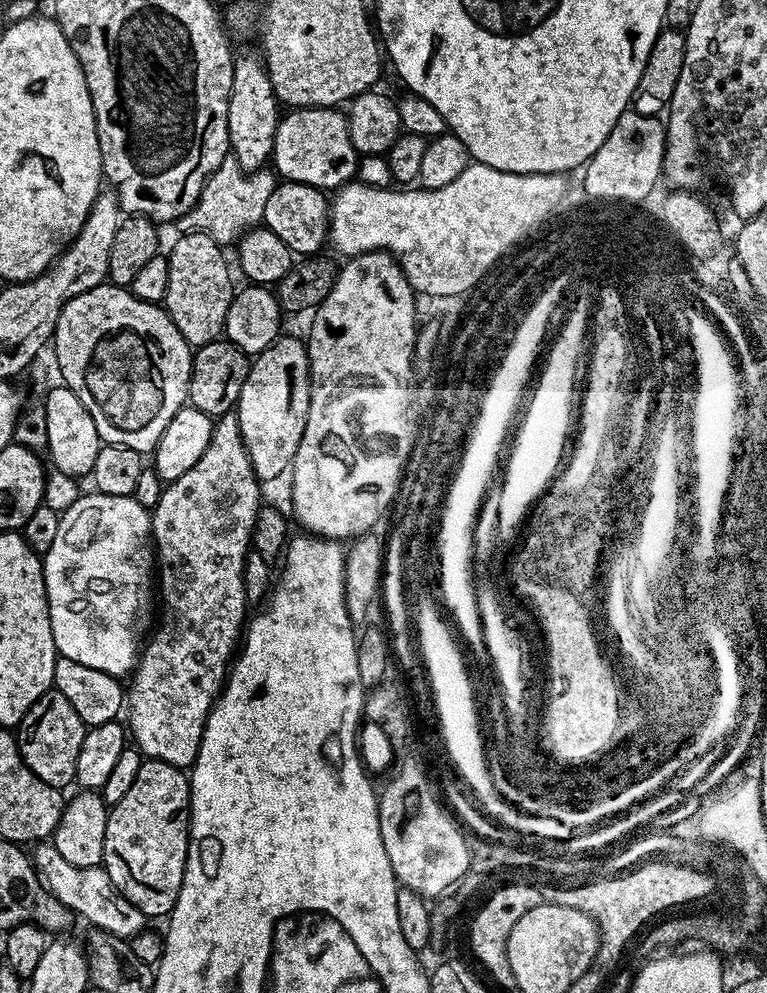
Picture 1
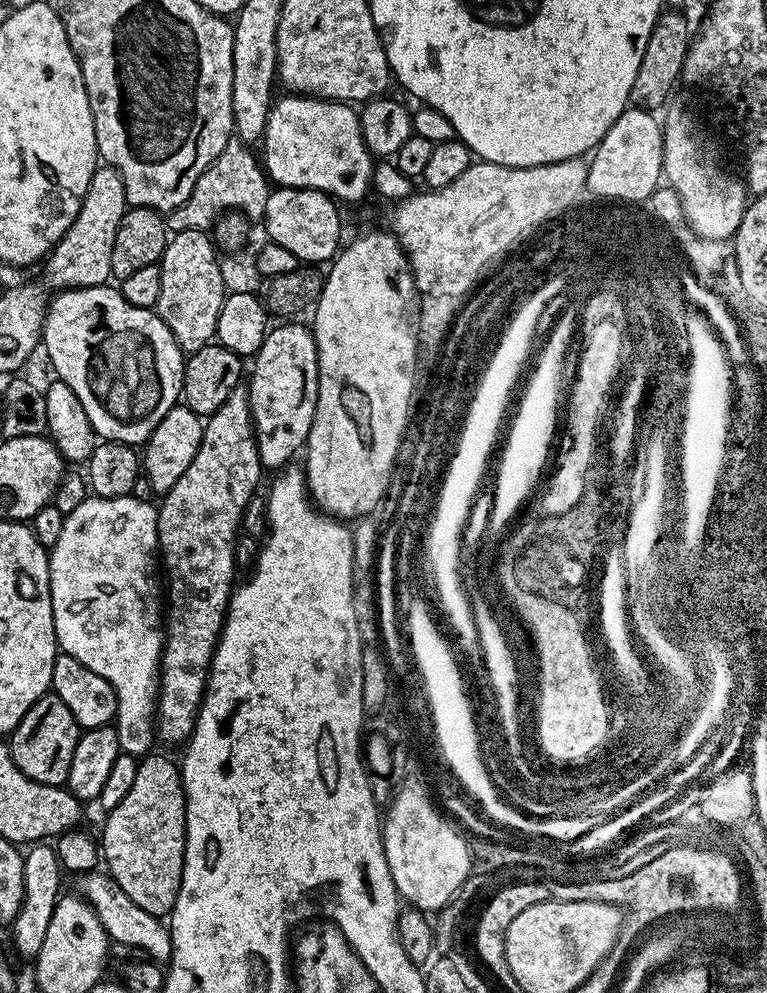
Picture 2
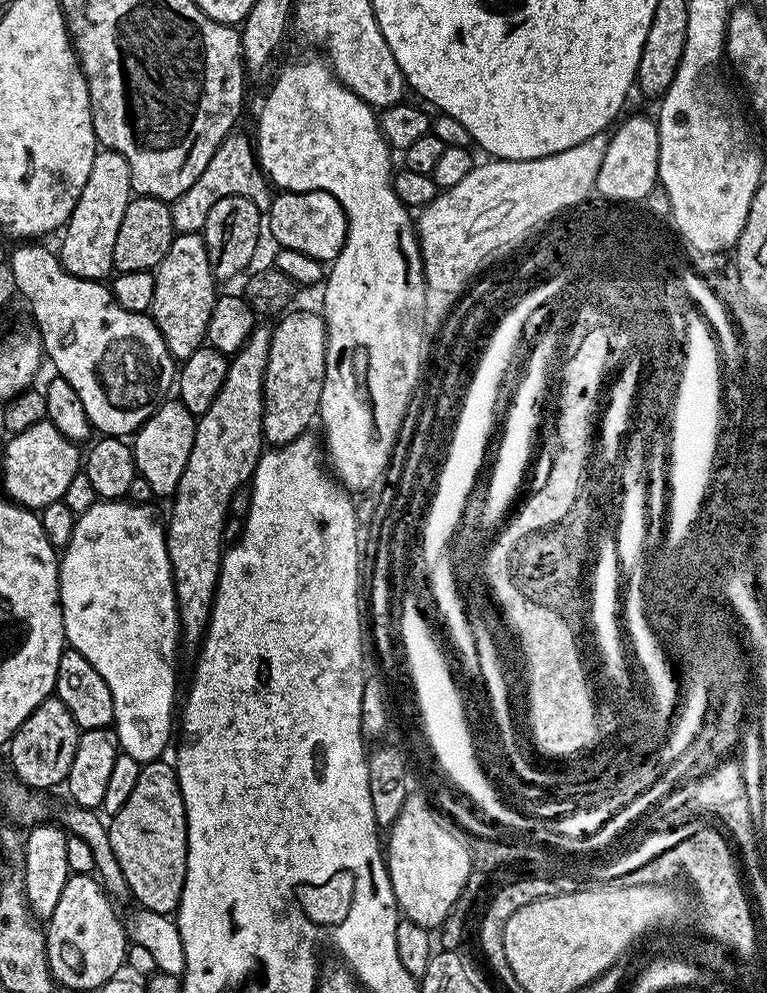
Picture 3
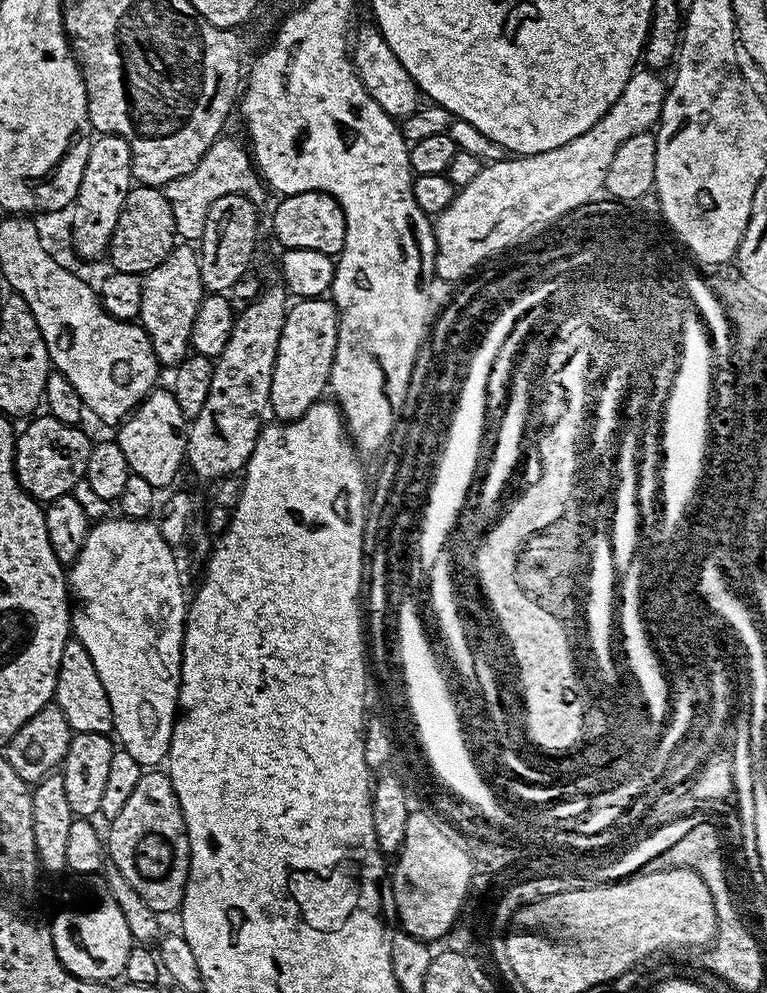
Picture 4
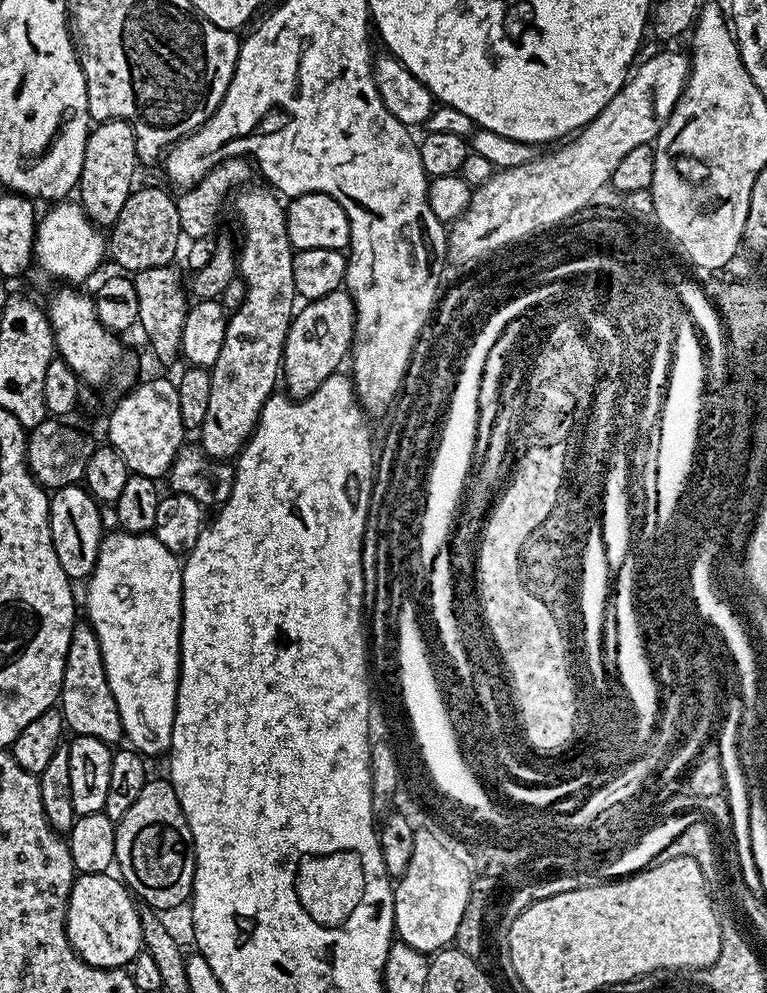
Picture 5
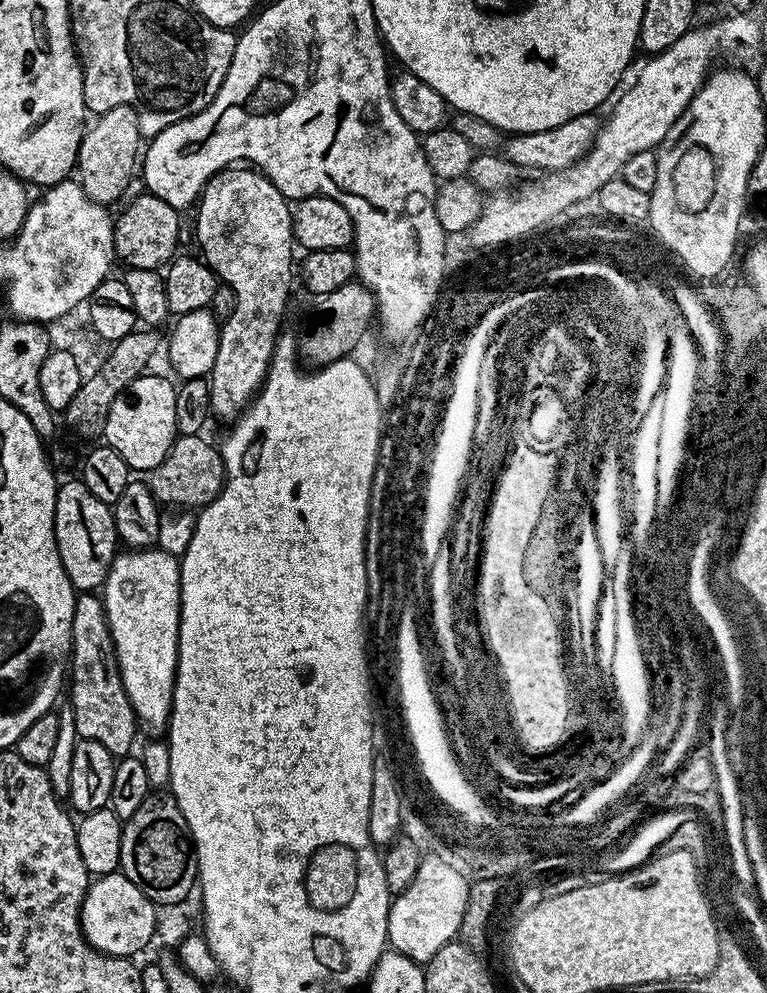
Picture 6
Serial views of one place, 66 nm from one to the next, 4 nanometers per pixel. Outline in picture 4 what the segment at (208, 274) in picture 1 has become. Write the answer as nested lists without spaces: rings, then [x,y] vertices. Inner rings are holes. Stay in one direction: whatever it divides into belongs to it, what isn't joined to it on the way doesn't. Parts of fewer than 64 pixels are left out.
[[[177,246],[166,258],[166,262],[144,273],[142,279],[142,310],[138,323],[150,338],[157,362],[165,369],[175,370],[190,354],[192,327],[206,295],[197,253]]]

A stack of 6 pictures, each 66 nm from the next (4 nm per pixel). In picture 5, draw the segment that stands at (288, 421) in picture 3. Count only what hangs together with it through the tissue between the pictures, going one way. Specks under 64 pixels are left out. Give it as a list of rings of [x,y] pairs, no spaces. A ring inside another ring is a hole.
[[[341,290],[334,294],[326,294],[326,298],[318,298],[317,300],[307,301],[293,315],[290,322],[290,330],[286,334],[286,342],[284,343],[284,362],[282,365],[282,384],[286,387],[287,395],[293,398],[303,398],[312,396],[314,390],[318,390],[318,386],[322,386],[322,382],[326,382],[326,378],[337,375],[340,363],[345,363],[346,357],[349,355],[352,347],[352,331],[356,325],[356,307],[352,301],[352,297],[347,291]]]

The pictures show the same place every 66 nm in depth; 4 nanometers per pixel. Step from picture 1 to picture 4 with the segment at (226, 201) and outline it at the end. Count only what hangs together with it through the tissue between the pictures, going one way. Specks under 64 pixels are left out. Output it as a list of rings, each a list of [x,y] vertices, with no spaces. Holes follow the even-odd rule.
[[[221,136],[211,144],[210,150],[203,155],[198,166],[190,174],[166,184],[162,191],[170,202],[177,235],[181,239],[188,238],[194,242],[202,238],[208,210],[217,198],[239,192],[260,208],[264,206],[266,194],[268,195],[265,183],[247,147],[240,146],[227,136]]]

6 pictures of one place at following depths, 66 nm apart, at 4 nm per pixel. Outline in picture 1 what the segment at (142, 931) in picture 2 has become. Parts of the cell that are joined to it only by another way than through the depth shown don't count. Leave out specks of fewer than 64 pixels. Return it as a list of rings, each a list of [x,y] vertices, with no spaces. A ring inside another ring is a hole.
[[[50,842],[37,843],[35,848],[34,863],[44,887],[60,899],[79,919],[81,916],[90,924],[88,926],[108,931],[127,940],[147,927],[147,916],[117,890],[102,866],[94,868],[70,866],[70,862],[66,862],[66,858],[62,858],[62,854],[58,854],[58,850]]]

